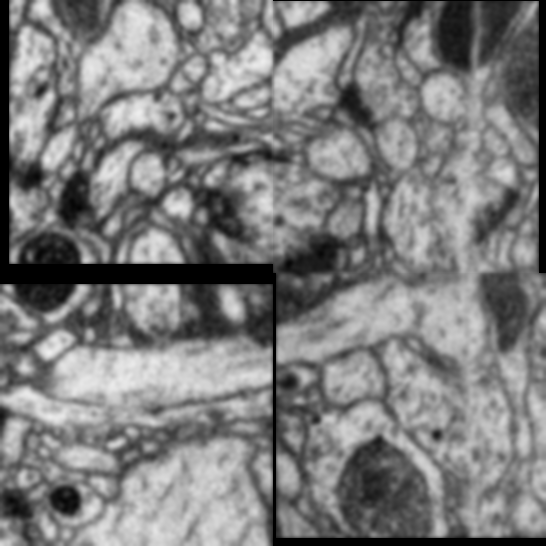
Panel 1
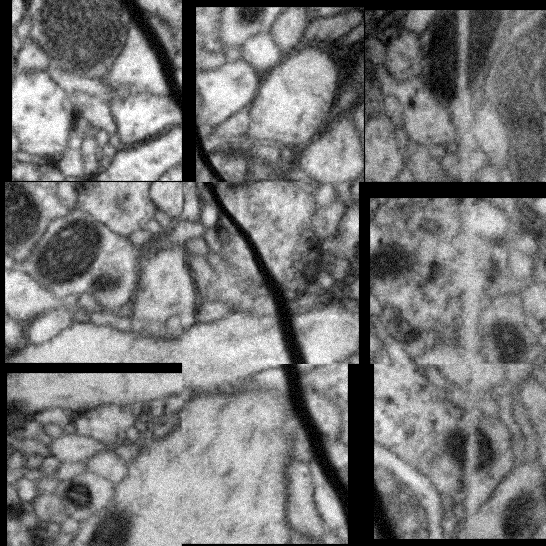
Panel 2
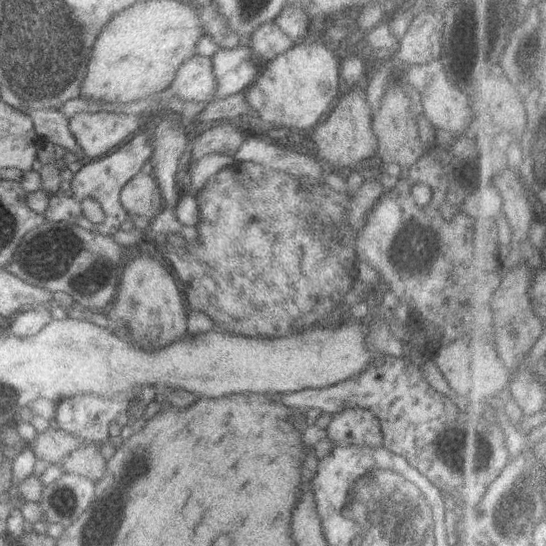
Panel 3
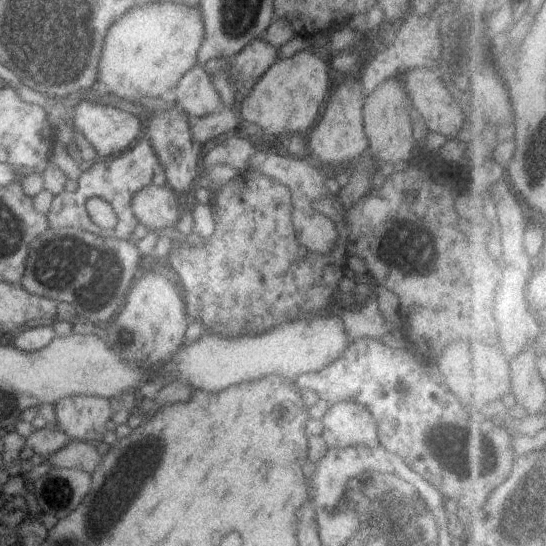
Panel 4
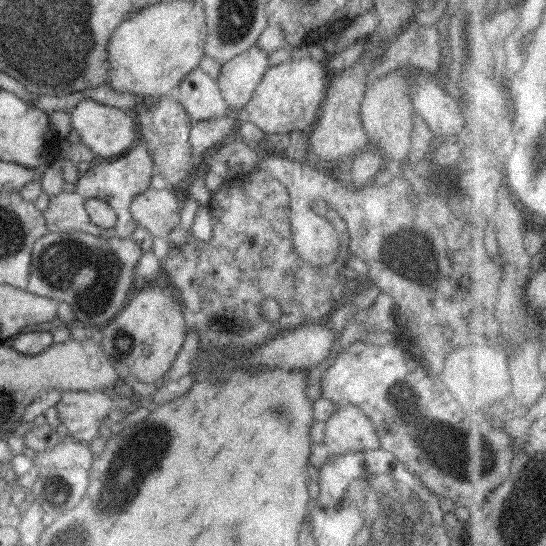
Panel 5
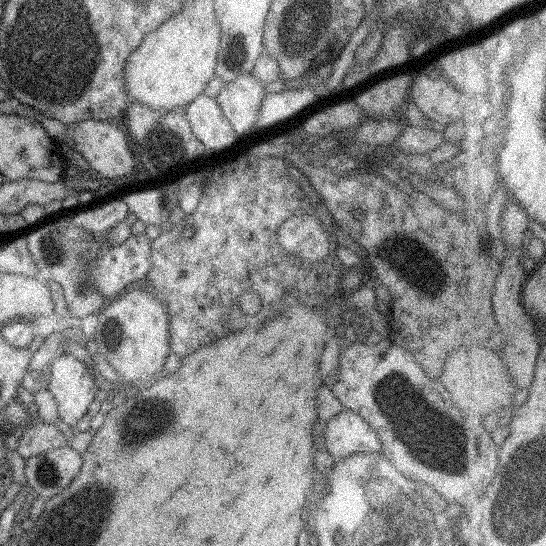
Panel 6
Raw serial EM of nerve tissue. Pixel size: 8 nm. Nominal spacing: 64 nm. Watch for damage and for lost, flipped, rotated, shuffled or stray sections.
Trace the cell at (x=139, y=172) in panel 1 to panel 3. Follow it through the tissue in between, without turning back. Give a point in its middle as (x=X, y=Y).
(x=141, y=196)

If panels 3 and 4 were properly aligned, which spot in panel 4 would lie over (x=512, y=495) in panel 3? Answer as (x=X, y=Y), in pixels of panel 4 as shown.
(x=520, y=498)

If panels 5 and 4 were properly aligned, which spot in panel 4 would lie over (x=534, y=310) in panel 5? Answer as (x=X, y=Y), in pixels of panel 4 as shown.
(x=534, y=310)

